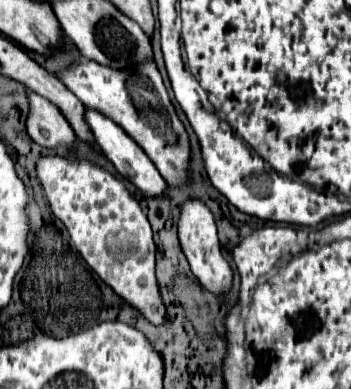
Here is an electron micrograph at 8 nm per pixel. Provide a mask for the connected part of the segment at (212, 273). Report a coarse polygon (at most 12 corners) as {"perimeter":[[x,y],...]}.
{"perimeter":[[180,205],[178,239],[200,283],[220,293],[232,269],[220,253],[212,211]]}

